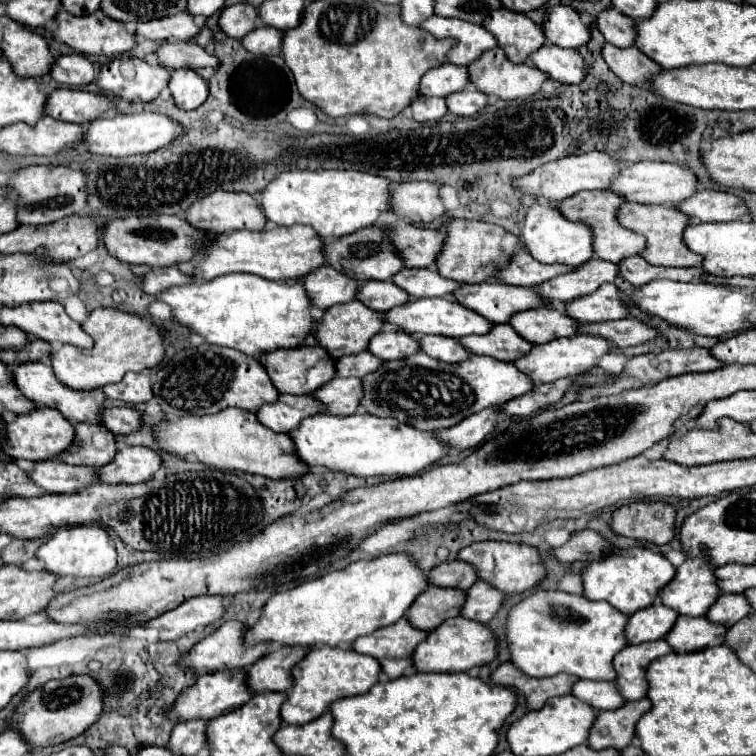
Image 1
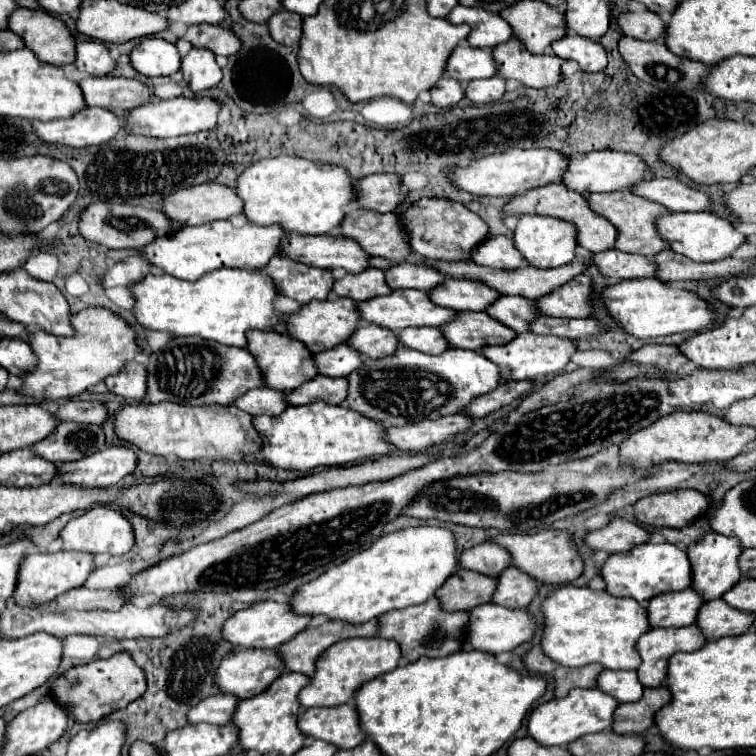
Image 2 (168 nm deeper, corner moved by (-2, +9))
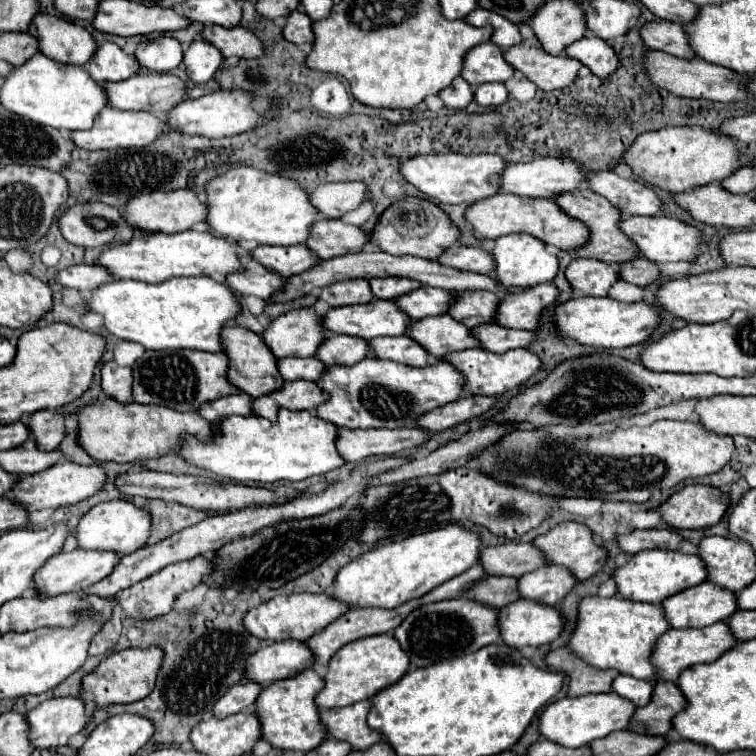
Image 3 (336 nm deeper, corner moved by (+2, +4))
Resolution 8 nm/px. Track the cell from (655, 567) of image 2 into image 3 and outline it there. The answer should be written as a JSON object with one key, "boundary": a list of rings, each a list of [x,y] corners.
{"boundary":[[[648,549],[632,555],[626,565],[616,567],[612,573],[612,579],[616,581],[618,595],[630,601],[640,603],[662,603],[666,597],[680,593],[692,585],[700,585],[706,579],[704,563],[698,559],[698,555],[684,555],[678,551],[664,551],[664,549]]]}

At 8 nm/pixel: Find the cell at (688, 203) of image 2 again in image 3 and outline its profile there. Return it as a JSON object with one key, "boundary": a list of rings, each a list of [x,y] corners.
{"boundary":[[[598,171],[588,179],[588,187],[606,197],[614,207],[622,211],[622,215],[658,215],[662,213],[662,201],[642,181],[622,179],[612,171]]]}

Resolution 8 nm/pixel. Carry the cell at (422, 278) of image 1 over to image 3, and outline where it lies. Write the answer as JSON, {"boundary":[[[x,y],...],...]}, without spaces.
{"boundary":[[[384,277],[384,279],[372,279],[370,281],[372,293],[378,299],[396,299],[400,295],[406,295],[408,291],[414,291],[420,287],[414,279],[404,279],[404,277]]]}

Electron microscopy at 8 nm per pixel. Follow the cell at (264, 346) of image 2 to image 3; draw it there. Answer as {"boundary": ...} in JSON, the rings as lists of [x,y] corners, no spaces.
{"boundary":[[[226,327],[224,329],[224,347],[226,355],[230,357],[230,367],[228,367],[228,379],[232,385],[248,393],[250,397],[260,397],[268,395],[272,391],[278,391],[284,385],[284,379],[278,375],[278,359],[272,355],[264,339],[244,327]]]}

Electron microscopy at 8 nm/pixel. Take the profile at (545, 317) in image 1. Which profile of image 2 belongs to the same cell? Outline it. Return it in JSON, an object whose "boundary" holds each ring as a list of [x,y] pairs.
{"boundary":[[[500,296],[492,302],[492,306],[486,308],[486,314],[518,334],[526,332],[528,322],[532,322],[532,318],[538,316],[532,314],[532,300],[524,296]]]}

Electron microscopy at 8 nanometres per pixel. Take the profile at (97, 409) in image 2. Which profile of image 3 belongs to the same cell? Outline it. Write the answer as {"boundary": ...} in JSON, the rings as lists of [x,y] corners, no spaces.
{"boundary":[[[44,409],[44,411],[36,411],[28,423],[30,427],[30,435],[36,439],[38,447],[42,451],[52,451],[56,449],[64,435],[66,435],[66,427],[64,427],[64,421],[66,421],[66,413],[58,413],[58,411],[50,411],[50,409]]]}

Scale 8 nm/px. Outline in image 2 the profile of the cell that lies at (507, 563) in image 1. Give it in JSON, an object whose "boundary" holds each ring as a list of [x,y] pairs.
{"boundary":[[[542,530],[536,534],[502,534],[494,538],[496,544],[504,546],[512,554],[512,566],[526,570],[544,584],[568,584],[576,580],[584,570],[584,560],[574,546],[568,530]]]}

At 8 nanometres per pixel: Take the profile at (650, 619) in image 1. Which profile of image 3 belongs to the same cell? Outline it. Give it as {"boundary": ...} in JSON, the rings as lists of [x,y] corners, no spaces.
{"boundary":[[[704,581],[682,593],[662,601],[662,609],[670,627],[706,627],[730,617],[736,607],[732,591],[714,587]]]}

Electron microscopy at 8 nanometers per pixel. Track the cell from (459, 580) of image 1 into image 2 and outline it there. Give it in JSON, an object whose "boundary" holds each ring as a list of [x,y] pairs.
{"boundary":[[[482,542],[460,556],[460,566],[486,574],[486,576],[498,576],[506,568],[512,566],[512,556],[506,548],[496,546],[494,542]]]}

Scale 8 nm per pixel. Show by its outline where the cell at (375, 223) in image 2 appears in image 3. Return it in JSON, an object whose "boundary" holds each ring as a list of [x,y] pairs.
{"boundary":[[[322,219],[322,221],[316,221],[306,245],[312,251],[316,251],[320,259],[332,259],[332,257],[342,257],[346,253],[360,253],[370,241],[372,241],[372,233],[362,231],[358,225],[348,225],[340,219]]]}

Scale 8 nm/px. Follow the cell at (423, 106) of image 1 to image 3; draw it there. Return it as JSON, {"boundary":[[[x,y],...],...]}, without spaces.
{"boundary":[[[456,77],[452,85],[448,85],[444,91],[438,93],[438,97],[444,101],[448,109],[464,109],[474,99],[470,85],[462,77]]]}

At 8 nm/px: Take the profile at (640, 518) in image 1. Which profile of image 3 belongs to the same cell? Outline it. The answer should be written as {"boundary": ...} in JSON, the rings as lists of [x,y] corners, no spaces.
{"boundary":[[[686,485],[656,511],[672,529],[706,529],[722,519],[728,505],[728,495],[716,487]]]}

